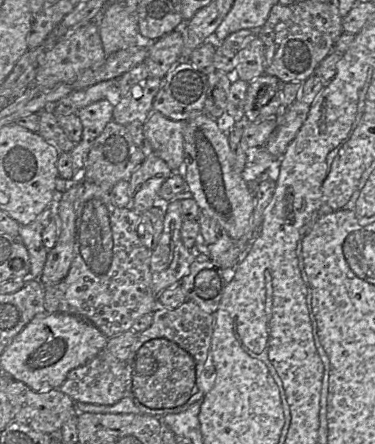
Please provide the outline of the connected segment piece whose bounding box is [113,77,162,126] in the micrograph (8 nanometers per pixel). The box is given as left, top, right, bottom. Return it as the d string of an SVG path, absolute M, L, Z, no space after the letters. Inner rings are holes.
M149 77L141 90L131 95L123 96L113 108L113 120L127 125L134 121L144 123L153 110L153 101L162 84L162 79ZM141 92L141 96L137 95Z

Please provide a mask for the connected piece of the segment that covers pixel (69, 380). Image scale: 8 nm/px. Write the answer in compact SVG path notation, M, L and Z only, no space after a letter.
M104 348L86 364L71 370L58 388L74 402L113 405L125 397L126 361L121 361Z

